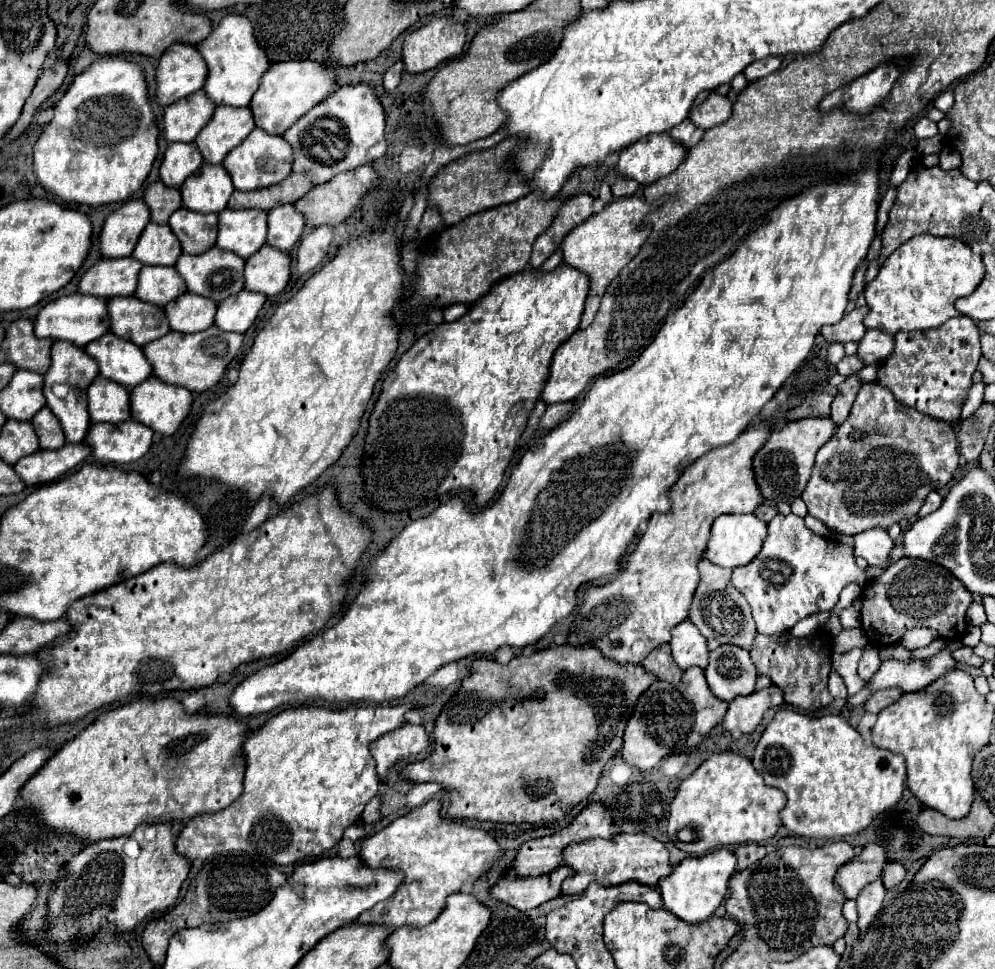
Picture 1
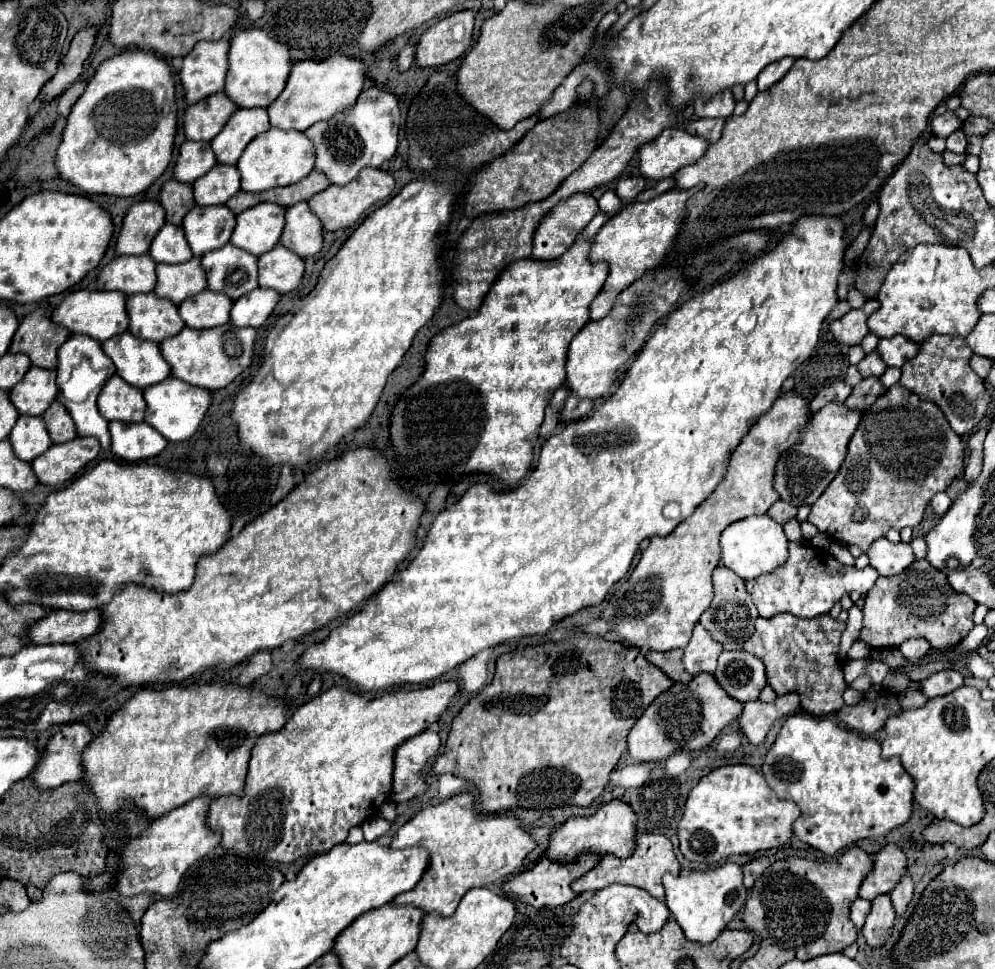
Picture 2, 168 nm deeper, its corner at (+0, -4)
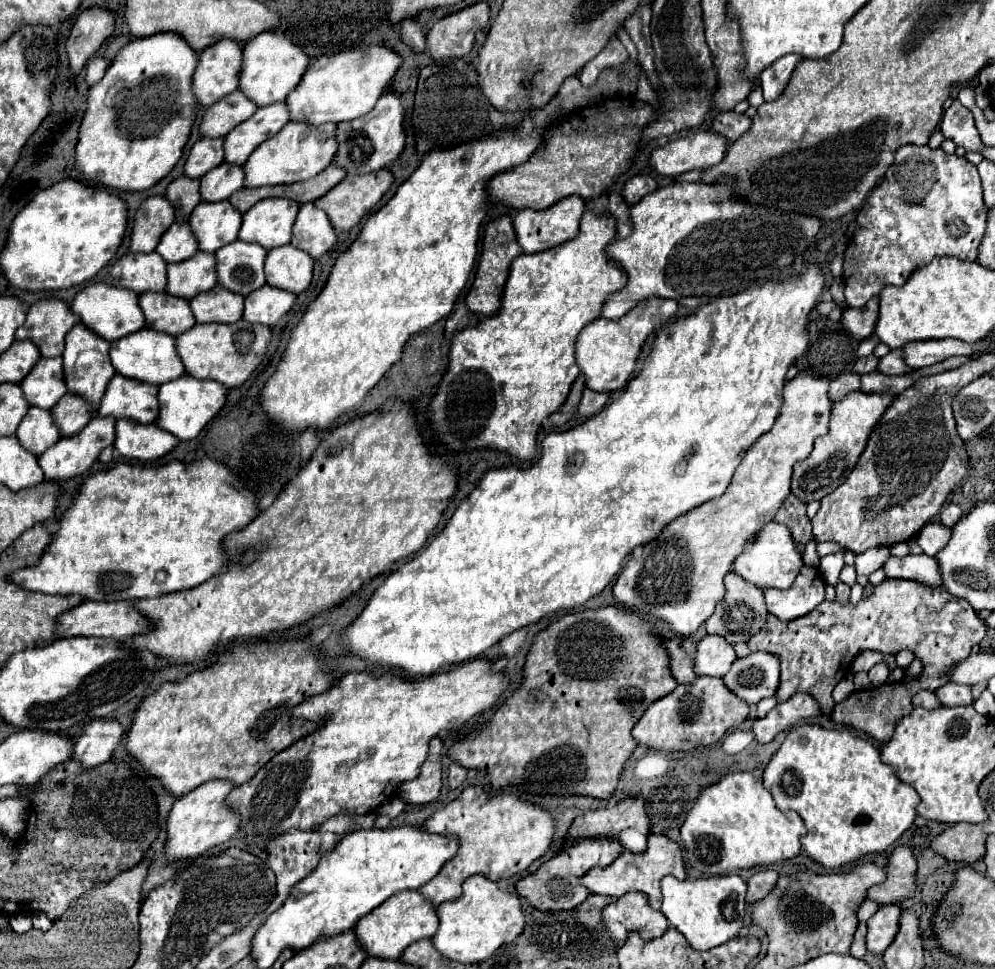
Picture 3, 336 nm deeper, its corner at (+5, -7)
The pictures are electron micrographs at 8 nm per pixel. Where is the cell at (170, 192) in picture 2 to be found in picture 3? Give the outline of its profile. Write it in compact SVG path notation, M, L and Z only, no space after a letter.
M177 177L169 187L165 195L173 205L177 213L179 223L187 223L193 209L199 205L201 195L199 195L199 179L191 177Z

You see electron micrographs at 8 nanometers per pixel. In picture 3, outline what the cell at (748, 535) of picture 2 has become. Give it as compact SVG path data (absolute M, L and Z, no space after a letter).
M775 521L767 523L767 527L763 527L763 531L759 533L759 539L755 539L755 543L749 543L743 555L739 555L739 559L735 559L733 563L733 571L759 589L769 589L769 587L789 589L795 577L799 575L801 567L803 567L803 561L791 537L791 531L785 525L779 525Z

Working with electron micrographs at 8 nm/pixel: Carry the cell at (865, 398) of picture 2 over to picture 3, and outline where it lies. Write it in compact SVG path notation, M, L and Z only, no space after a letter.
M919 369L919 371L913 371L909 375L899 375L899 377L889 377L889 375L883 375L879 371L873 371L873 373L867 373L861 377L861 391L865 393L893 393L893 395L899 395L901 391L905 391L915 379L923 377L923 375L929 375L927 369Z

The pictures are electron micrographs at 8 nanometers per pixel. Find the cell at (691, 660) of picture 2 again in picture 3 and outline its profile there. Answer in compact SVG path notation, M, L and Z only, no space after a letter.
M707 635L697 643L697 657L695 657L695 673L697 675L711 675L723 677L735 663L737 655L731 643L727 643L719 635Z

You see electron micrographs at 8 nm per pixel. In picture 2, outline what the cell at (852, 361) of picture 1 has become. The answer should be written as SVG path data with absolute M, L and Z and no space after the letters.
M872 352L872 354L868 354L864 360L860 360L858 370L860 370L862 378L880 376L880 374L886 370L886 364L880 360L880 356L876 356L876 352Z

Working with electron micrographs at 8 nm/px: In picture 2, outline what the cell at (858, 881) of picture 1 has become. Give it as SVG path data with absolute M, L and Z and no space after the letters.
M894 844L884 846L880 852L872 856L872 860L874 868L864 878L858 890L858 896L864 900L872 900L878 894L888 894L896 886L900 876L906 872L906 856Z

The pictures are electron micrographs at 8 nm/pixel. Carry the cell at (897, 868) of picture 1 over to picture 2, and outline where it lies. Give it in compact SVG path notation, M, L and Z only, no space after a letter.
M902 876L900 882L896 884L896 888L890 892L890 898L892 898L892 904L896 908L896 914L902 914L908 906L908 902L912 900L912 892L914 892L914 882L910 880L910 876Z

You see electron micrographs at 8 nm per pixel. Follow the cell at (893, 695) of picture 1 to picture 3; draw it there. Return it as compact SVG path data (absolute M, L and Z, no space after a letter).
M919 691L913 697L913 705L915 707L923 707L923 709L935 709L935 707L941 707L941 701L931 691Z

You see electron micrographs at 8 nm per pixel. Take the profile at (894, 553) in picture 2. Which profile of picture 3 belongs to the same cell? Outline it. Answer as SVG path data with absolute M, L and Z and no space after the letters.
M907 555L903 559L891 557L883 571L887 571L887 577L893 579L911 579L917 583L923 583L927 587L941 587L941 575L939 575L939 563L935 557L929 555Z

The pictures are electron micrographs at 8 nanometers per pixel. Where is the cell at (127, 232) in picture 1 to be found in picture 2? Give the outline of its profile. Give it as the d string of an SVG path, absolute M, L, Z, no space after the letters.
M142 200L130 206L116 240L116 254L146 254L152 236L166 224L158 200Z

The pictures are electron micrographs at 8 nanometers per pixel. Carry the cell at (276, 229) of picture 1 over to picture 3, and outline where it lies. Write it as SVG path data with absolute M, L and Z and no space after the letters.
M313 203L301 205L291 245L307 251L313 259L319 259L337 243L337 231L333 229L325 211L317 209Z

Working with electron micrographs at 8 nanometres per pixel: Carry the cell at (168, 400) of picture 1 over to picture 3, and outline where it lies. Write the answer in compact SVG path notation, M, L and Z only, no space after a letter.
M181 375L175 381L159 387L159 419L155 421L161 429L173 433L179 439L195 439L203 427L221 411L227 403L227 387L211 379L195 379L191 375Z

